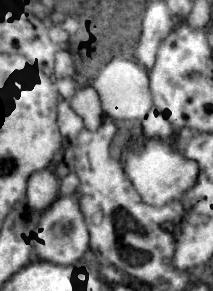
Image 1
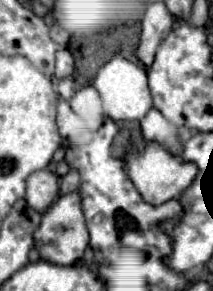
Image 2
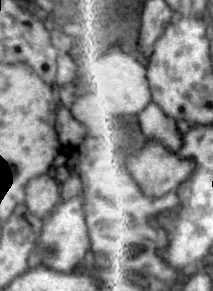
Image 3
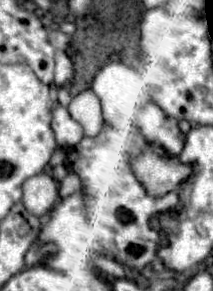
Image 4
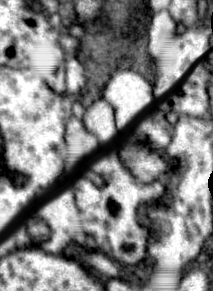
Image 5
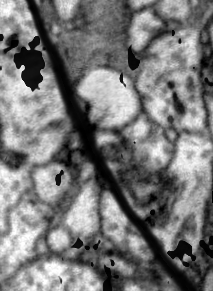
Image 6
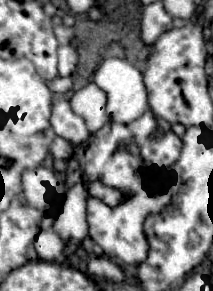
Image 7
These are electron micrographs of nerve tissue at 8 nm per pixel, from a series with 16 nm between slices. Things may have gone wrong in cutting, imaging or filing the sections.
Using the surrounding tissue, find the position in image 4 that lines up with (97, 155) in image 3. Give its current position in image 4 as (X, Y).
(92, 155)

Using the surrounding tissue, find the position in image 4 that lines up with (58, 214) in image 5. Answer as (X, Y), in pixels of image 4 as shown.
(67, 234)

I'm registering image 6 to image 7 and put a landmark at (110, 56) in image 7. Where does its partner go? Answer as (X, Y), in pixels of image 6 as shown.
(93, 65)

